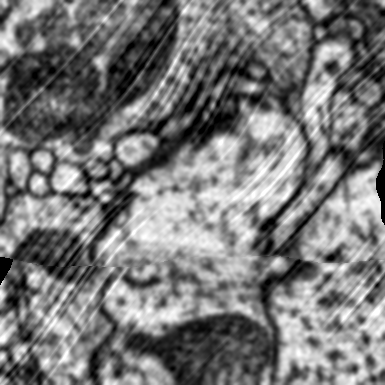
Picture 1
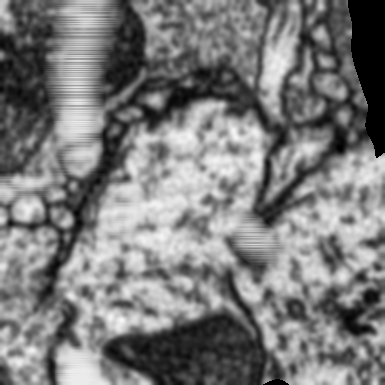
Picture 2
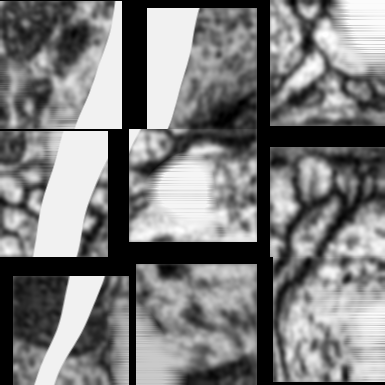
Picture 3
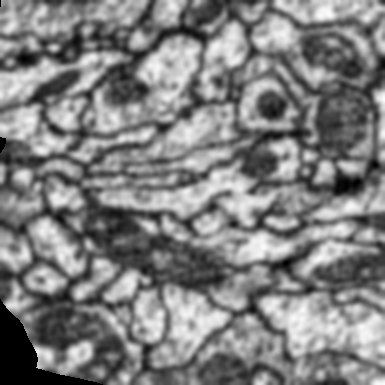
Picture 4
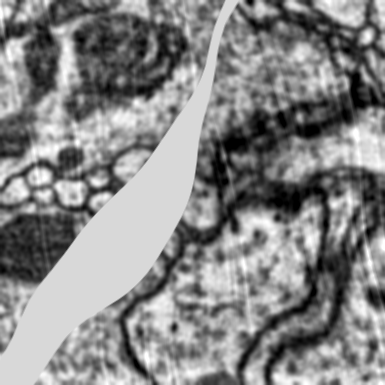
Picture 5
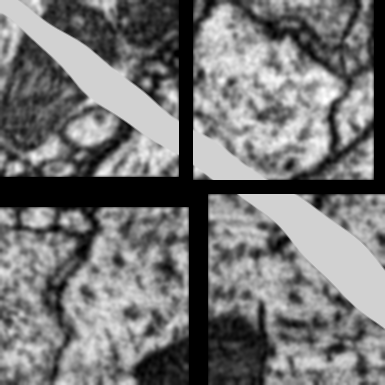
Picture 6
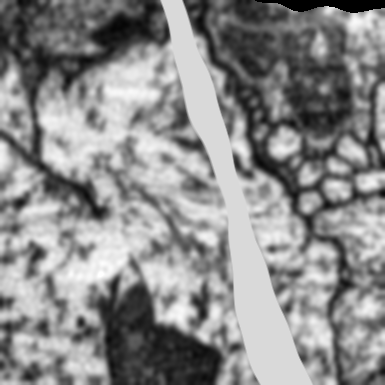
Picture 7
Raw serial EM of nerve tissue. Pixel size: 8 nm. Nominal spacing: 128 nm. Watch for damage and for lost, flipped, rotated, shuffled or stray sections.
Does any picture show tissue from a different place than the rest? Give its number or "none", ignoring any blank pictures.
4

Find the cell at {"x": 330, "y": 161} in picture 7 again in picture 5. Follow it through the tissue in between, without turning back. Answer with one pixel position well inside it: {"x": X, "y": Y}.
{"x": 41, "y": 176}

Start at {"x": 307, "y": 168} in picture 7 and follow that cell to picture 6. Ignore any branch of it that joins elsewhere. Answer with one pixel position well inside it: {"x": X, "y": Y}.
{"x": 58, "y": 171}

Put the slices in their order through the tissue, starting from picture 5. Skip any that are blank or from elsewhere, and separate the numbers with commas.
5, 3, 1, 2, 6, 7

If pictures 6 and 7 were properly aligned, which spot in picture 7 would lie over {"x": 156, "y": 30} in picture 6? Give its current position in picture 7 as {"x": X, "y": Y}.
{"x": 240, "y": 81}

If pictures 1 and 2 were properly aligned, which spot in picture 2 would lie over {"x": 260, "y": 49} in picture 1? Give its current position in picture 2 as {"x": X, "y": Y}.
{"x": 214, "y": 65}

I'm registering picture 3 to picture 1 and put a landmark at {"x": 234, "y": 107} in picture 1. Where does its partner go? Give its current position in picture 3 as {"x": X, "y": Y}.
{"x": 230, "y": 124}

